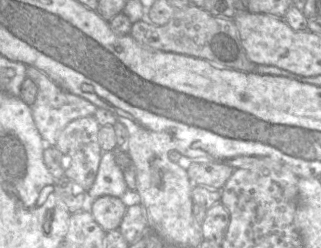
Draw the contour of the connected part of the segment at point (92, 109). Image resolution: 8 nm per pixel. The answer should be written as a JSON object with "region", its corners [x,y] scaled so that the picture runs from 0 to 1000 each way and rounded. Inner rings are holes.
{"region":[[[84,266],[81,298],[118,355],[93,431],[106,496],[143,585],[171,589],[187,532],[221,488],[296,460],[302,427],[196,363],[115,274]]]}

